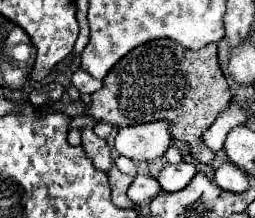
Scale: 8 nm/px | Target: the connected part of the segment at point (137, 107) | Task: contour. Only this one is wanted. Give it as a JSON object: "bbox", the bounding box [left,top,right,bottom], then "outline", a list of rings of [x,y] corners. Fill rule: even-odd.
{"bbox":[46,40,230,164],"outline":[[[154,40],[148,44],[142,44],[138,48],[134,48],[132,52],[128,52],[104,78],[104,86],[92,94],[92,102],[90,104],[78,104],[78,102],[70,102],[70,104],[48,104],[46,110],[60,110],[64,114],[68,114],[70,118],[86,114],[100,120],[100,122],[108,122],[114,126],[132,126],[132,124],[144,124],[144,122],[154,122],[154,120],[168,120],[174,124],[172,128],[172,136],[178,140],[184,140],[190,144],[190,154],[194,160],[202,162],[202,164],[212,164],[214,162],[214,152],[210,148],[204,146],[202,142],[202,132],[230,106],[230,86],[220,70],[218,64],[218,56],[216,56],[216,44],[208,44],[200,50],[188,50],[184,46],[180,46],[178,42],[172,40]]]}

